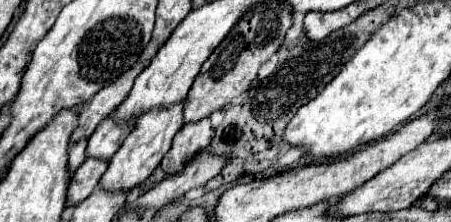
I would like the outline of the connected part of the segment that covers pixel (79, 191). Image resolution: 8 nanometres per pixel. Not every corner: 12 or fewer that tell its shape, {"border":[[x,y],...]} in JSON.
{"border":[[87,158],[73,174],[67,202],[77,206],[95,190],[105,160]]}

